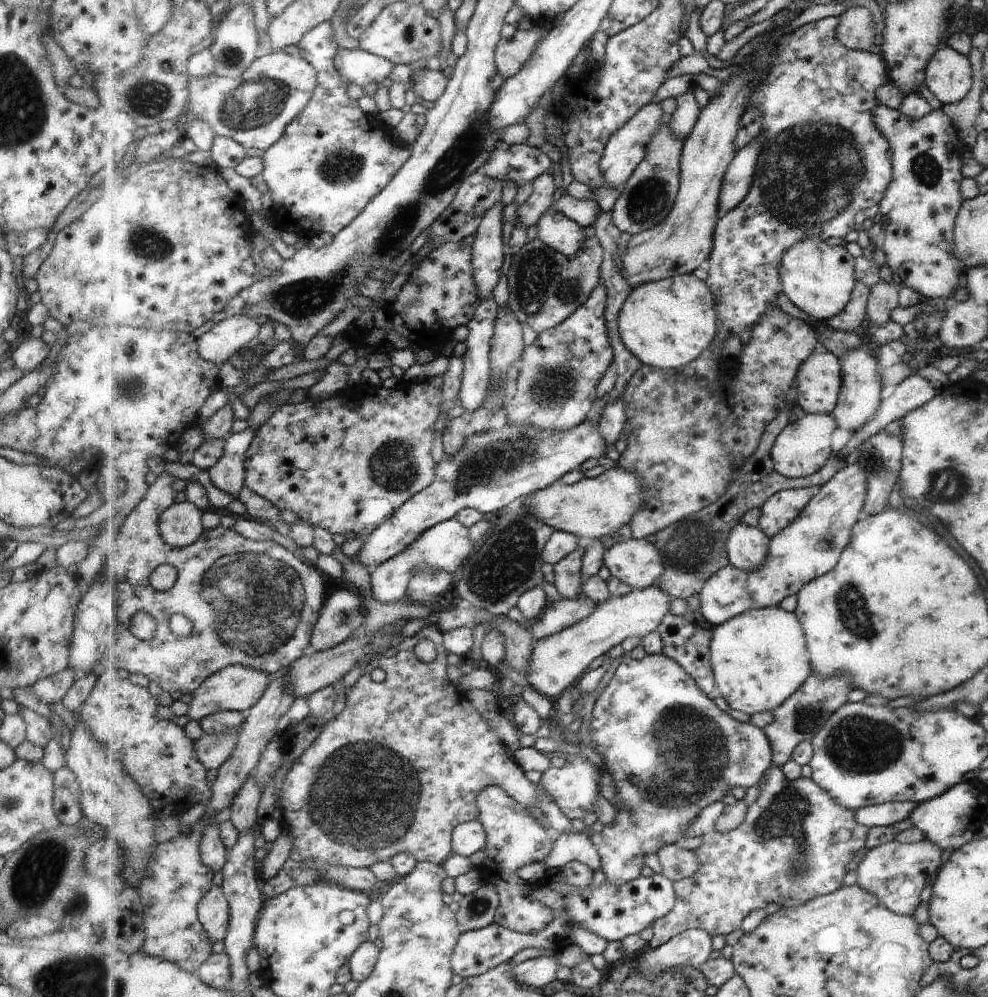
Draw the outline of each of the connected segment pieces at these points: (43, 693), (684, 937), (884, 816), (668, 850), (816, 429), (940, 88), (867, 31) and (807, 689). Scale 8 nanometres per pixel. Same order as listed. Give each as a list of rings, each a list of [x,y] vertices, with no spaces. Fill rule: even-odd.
[[[65,667],[47,678],[37,680],[27,690],[32,690],[35,696],[42,702],[46,702],[50,708],[57,707],[60,698],[77,677],[71,667]]]
[[[702,928],[689,929],[657,948],[648,948],[640,957],[640,970],[649,979],[679,967],[700,968],[713,954],[713,938]]]
[[[903,801],[902,803],[881,803],[856,810],[857,822],[866,827],[882,827],[896,825],[899,821],[905,821],[909,812],[917,803]]]
[[[665,845],[657,852],[663,874],[674,883],[688,879],[701,870],[701,859],[694,850],[682,849],[681,846]]]
[[[808,413],[789,423],[776,438],[772,459],[779,474],[790,479],[807,478],[819,472],[831,458],[831,436],[837,430],[834,414]]]
[[[947,46],[936,50],[924,70],[924,86],[942,105],[959,102],[971,86],[967,57]]]
[[[851,7],[837,16],[836,36],[850,49],[882,54],[882,46],[875,44],[875,20],[863,7]]]
[[[815,673],[808,678],[808,681],[795,693],[789,697],[780,708],[775,709],[775,720],[764,728],[768,734],[773,747],[773,765],[781,767],[792,759],[793,751],[798,744],[803,741],[811,742],[816,734],[821,732],[821,728],[847,702],[849,692],[855,689],[852,679],[846,675],[838,675],[832,679],[822,679]]]

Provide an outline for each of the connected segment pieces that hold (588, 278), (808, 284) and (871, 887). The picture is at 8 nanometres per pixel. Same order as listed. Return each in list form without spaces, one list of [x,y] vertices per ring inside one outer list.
[[[590,234],[585,240],[579,252],[574,255],[558,253],[557,250],[549,248],[541,239],[535,238],[529,241],[523,248],[520,248],[514,258],[506,266],[506,276],[509,288],[510,307],[517,313],[518,319],[530,326],[537,334],[545,332],[547,329],[559,326],[565,322],[580,306],[592,296],[599,284],[601,274],[601,264],[603,264],[603,248],[601,242],[593,234]]]
[[[806,238],[785,249],[780,264],[783,292],[797,308],[817,321],[828,321],[844,312],[856,288],[856,258],[845,249],[844,243],[829,246],[824,239]]]
[[[923,839],[914,843],[899,843],[897,840],[870,849],[856,868],[857,882],[865,890],[877,895],[885,906],[898,915],[912,916],[919,904],[917,894],[925,886],[929,872],[941,864],[940,847]]]

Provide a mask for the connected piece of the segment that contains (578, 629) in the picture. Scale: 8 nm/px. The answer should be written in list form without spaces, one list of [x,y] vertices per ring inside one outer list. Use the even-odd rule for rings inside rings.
[[[655,585],[634,590],[621,598],[611,596],[603,604],[599,604],[597,612],[592,617],[564,631],[534,641],[528,673],[524,677],[537,693],[557,699],[577,684],[577,678],[589,670],[589,664],[595,658],[604,656],[613,646],[621,644],[626,638],[643,638],[657,631],[661,622],[669,614],[671,600],[673,598],[667,591]]]

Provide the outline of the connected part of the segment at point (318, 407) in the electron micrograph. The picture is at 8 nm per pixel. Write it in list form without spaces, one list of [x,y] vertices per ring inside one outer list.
[[[403,381],[403,385],[405,385],[405,388],[393,389],[393,406],[389,406],[389,402],[385,406],[385,402],[379,400],[379,396],[375,396],[375,394],[365,394],[365,396],[353,398],[351,394],[345,394],[344,392],[327,400],[316,400],[313,396],[307,395],[302,403],[281,405],[280,409],[257,430],[253,444],[245,454],[246,485],[257,494],[270,500],[277,508],[287,508],[287,510],[295,513],[299,519],[320,526],[331,534],[349,534],[349,532],[353,532],[353,534],[363,534],[369,537],[376,528],[388,521],[389,517],[392,517],[398,508],[411,500],[413,495],[431,486],[436,477],[436,466],[438,464],[431,456],[431,446],[433,446],[435,436],[439,432],[439,420],[442,420],[443,417],[444,390],[442,387],[432,386],[429,381],[409,381],[409,384],[404,384]]]

